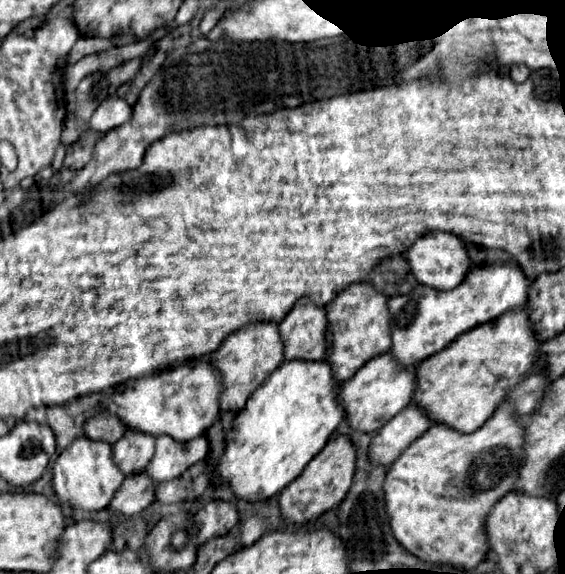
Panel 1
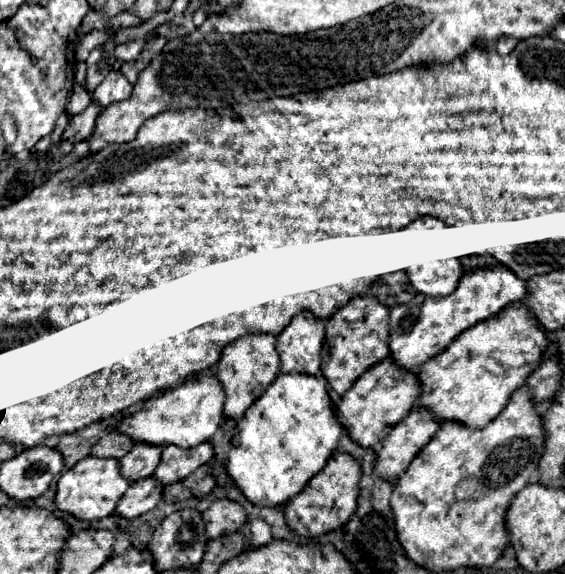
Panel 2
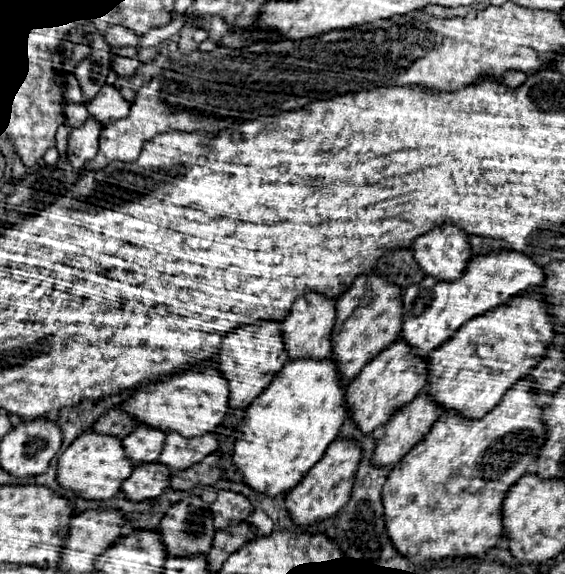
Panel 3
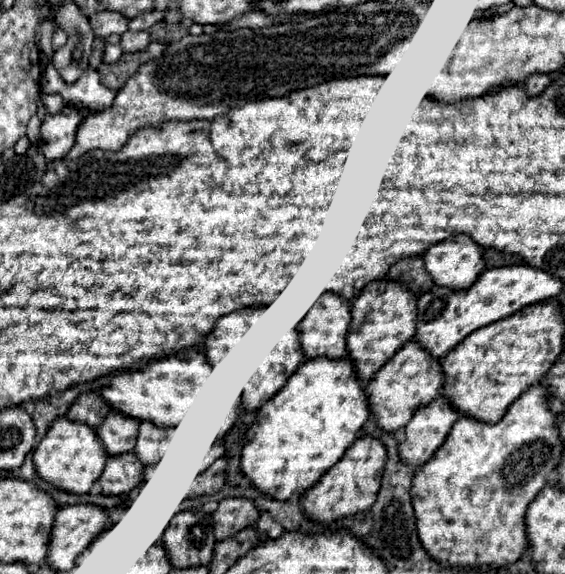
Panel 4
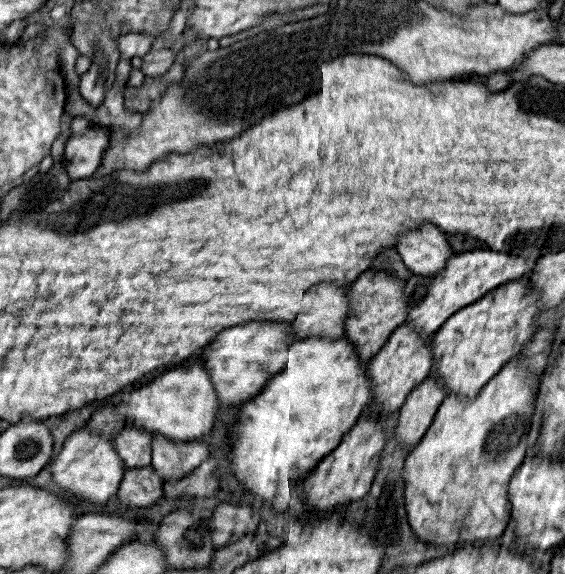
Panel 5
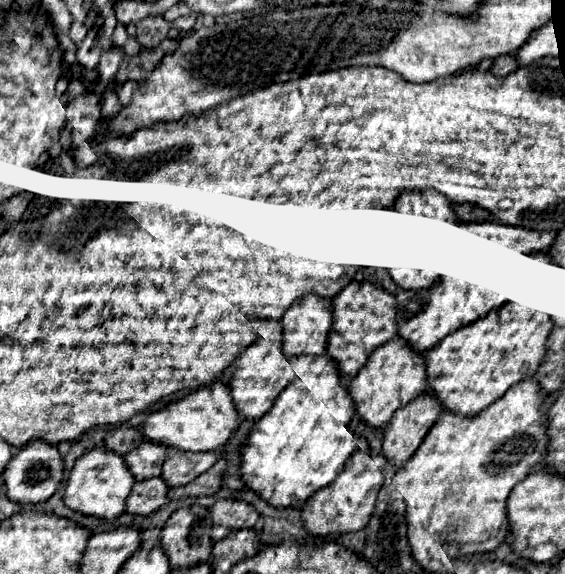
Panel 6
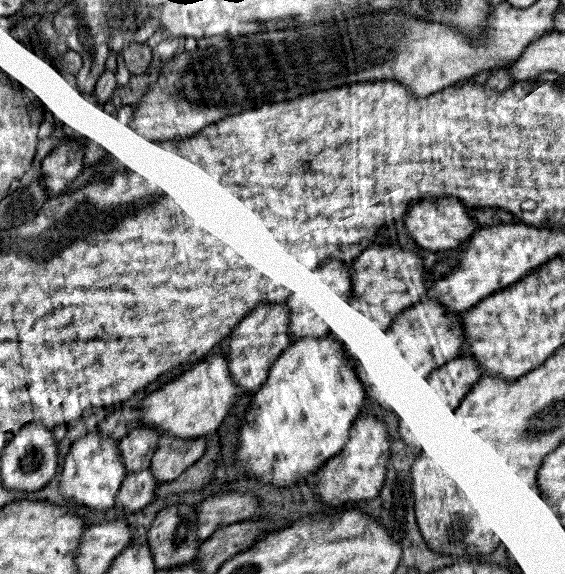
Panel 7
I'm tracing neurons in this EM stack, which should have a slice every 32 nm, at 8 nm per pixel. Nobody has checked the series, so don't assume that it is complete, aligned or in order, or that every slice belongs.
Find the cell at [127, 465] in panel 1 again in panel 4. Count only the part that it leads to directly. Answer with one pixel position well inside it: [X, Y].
[119, 434]

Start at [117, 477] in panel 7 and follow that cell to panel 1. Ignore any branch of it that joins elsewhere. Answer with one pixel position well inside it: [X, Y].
[84, 479]

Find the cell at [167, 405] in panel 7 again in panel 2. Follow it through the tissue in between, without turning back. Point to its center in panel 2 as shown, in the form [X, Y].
[189, 415]

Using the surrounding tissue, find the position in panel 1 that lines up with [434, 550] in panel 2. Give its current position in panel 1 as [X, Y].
[422, 538]

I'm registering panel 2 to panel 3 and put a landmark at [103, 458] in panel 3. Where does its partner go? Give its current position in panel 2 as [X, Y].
[103, 476]

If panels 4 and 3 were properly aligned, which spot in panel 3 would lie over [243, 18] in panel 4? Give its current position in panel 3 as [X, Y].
[258, 33]

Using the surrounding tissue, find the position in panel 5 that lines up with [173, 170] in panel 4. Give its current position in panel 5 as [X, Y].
[196, 194]

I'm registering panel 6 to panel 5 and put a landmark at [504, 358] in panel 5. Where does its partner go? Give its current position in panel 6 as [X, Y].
[510, 381]

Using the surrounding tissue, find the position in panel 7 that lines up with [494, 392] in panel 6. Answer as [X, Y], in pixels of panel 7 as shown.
[534, 359]

